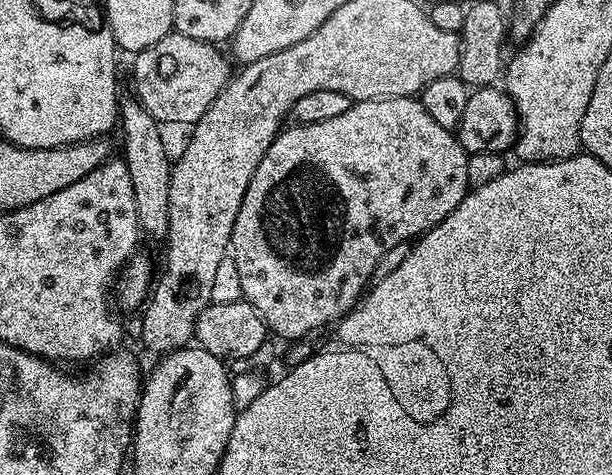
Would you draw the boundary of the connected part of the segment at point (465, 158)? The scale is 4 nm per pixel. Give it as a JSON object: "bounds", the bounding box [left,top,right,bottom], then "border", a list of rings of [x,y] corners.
{"bounds":[230,95,472,341],"border":[[[401,95],[400,97],[388,97],[387,99],[359,99],[351,102],[350,107],[344,113],[340,113],[337,117],[331,117],[329,121],[320,121],[319,123],[300,123],[290,125],[285,129],[279,130],[278,136],[272,141],[272,145],[268,145],[268,153],[264,153],[264,157],[260,161],[260,165],[256,165],[256,173],[252,177],[252,181],[248,185],[248,189],[244,193],[244,201],[240,205],[240,213],[236,213],[236,221],[232,229],[232,237],[230,238],[230,251],[232,259],[234,255],[234,271],[238,274],[238,283],[242,286],[241,298],[246,300],[256,309],[256,313],[260,315],[266,323],[267,332],[279,335],[285,341],[302,341],[313,331],[318,331],[321,327],[326,327],[329,323],[337,324],[339,320],[350,314],[358,305],[358,300],[362,298],[364,292],[371,286],[374,279],[374,270],[380,261],[380,257],[384,257],[384,253],[388,253],[388,249],[392,249],[392,245],[400,245],[401,243],[410,243],[417,240],[419,237],[426,234],[433,227],[438,227],[440,221],[444,221],[444,217],[448,217],[448,213],[452,213],[460,205],[460,201],[464,201],[466,192],[471,190],[472,182],[470,183],[470,163],[471,156],[467,155],[466,151],[458,144],[458,137],[454,131],[444,129],[444,125],[438,124],[431,115],[428,109],[424,109],[421,98]]]}

